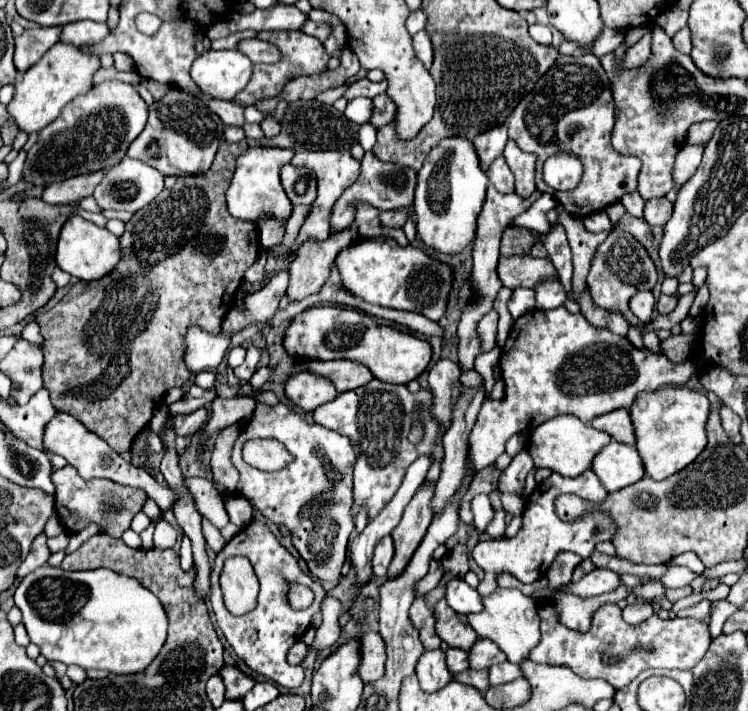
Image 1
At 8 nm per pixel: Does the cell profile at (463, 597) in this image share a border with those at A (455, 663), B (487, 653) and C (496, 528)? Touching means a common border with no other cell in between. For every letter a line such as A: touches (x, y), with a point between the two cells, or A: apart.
A: apart
B: apart
C: apart

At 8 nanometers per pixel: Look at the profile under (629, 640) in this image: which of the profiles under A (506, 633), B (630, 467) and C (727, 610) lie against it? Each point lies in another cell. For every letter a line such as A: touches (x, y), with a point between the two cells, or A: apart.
A: touches (539, 628)
B: apart
C: touches (708, 627)

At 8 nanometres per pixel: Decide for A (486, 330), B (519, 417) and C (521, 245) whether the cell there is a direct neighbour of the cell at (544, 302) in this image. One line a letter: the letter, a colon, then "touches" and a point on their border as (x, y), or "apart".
A: apart
B: touches (548, 310)
C: apart

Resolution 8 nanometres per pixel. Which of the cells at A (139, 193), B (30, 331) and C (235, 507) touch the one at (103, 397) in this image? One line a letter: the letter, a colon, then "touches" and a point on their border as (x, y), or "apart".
A: touches (150, 201)
B: touches (39, 332)
C: apart

